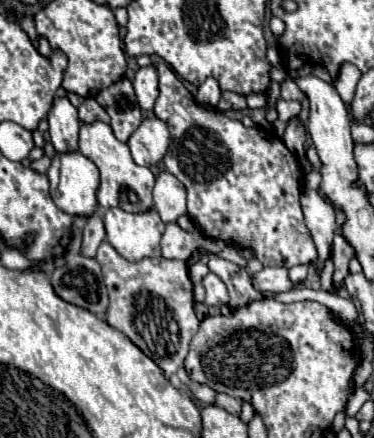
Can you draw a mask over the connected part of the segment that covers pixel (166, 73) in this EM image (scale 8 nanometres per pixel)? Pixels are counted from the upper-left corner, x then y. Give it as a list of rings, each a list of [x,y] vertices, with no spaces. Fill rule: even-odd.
[[[165,62],[155,64],[159,74],[159,98],[155,102],[155,116],[169,124],[171,144],[163,158],[165,168],[187,188],[187,214],[209,238],[219,238],[227,246],[251,250],[263,266],[297,266],[317,260],[315,242],[305,226],[299,194],[303,172],[283,140],[259,126],[245,128],[239,120],[227,118],[223,112],[201,108],[191,92],[181,84]]]

